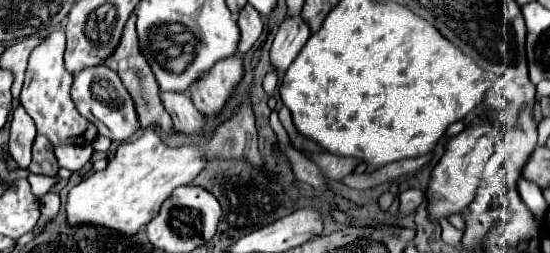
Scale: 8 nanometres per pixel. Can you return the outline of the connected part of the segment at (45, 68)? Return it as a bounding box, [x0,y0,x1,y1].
[20,30,96,144]

